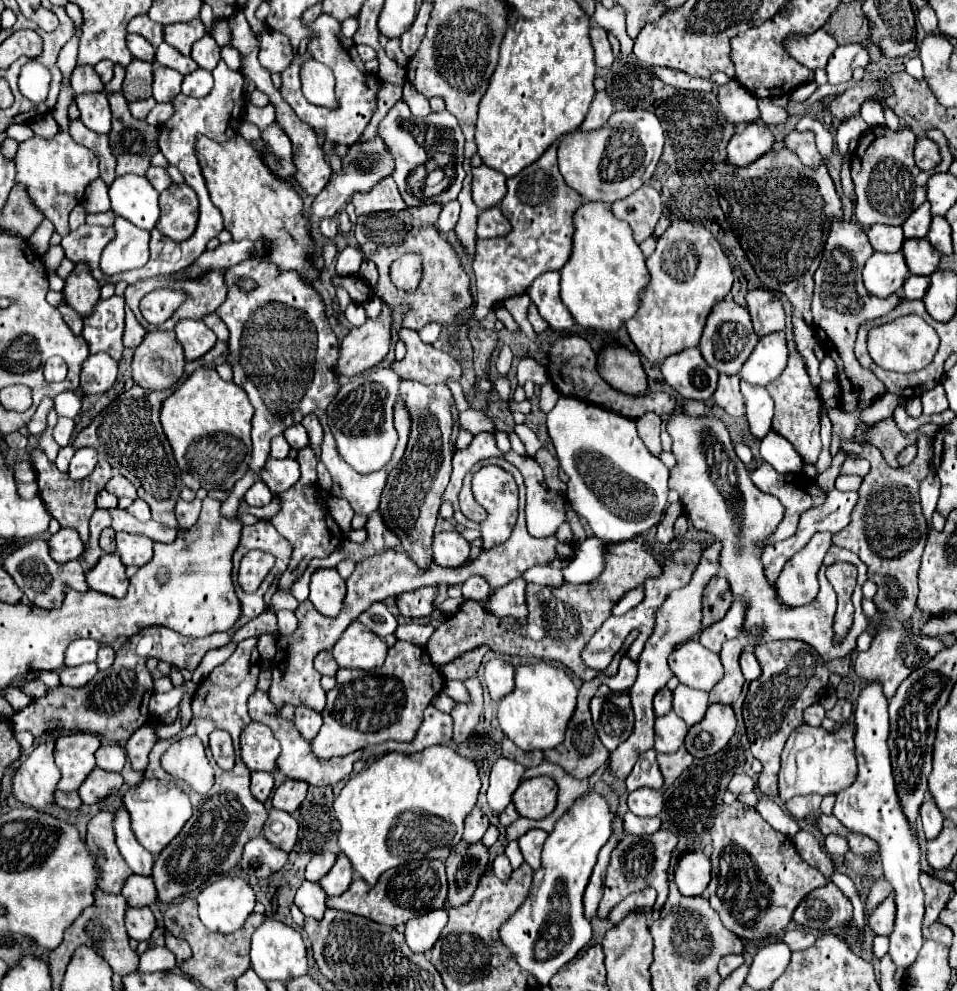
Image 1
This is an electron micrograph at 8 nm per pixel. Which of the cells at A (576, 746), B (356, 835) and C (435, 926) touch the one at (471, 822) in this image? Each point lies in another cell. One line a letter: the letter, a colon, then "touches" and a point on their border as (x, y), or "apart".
A: apart
B: touches (464, 821)
C: apart

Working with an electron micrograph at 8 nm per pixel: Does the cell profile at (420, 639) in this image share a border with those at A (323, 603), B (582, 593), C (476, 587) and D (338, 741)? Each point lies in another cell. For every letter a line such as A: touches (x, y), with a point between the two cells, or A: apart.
A: apart
B: touches (430, 637)
C: apart
D: touches (412, 642)

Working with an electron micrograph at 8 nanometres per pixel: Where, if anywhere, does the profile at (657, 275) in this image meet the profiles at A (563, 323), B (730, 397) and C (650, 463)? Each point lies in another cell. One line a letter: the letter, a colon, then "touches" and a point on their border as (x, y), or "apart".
A: apart
B: apart
C: apart

